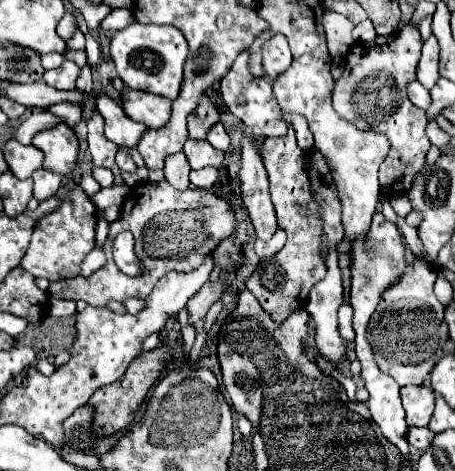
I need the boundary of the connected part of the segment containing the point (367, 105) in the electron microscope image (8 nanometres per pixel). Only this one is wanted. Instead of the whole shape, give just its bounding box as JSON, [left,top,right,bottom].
[333,25,431,195]

